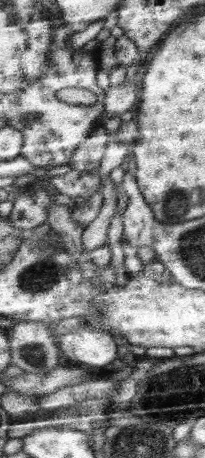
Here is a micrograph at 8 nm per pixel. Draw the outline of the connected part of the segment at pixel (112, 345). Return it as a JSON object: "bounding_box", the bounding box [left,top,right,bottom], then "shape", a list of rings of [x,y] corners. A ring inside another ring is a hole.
{"bounding_box":[60,325,118,368],"shape":[[[87,325],[74,328],[60,339],[66,359],[90,367],[104,368],[118,360],[118,341],[104,329],[92,330]]]}

